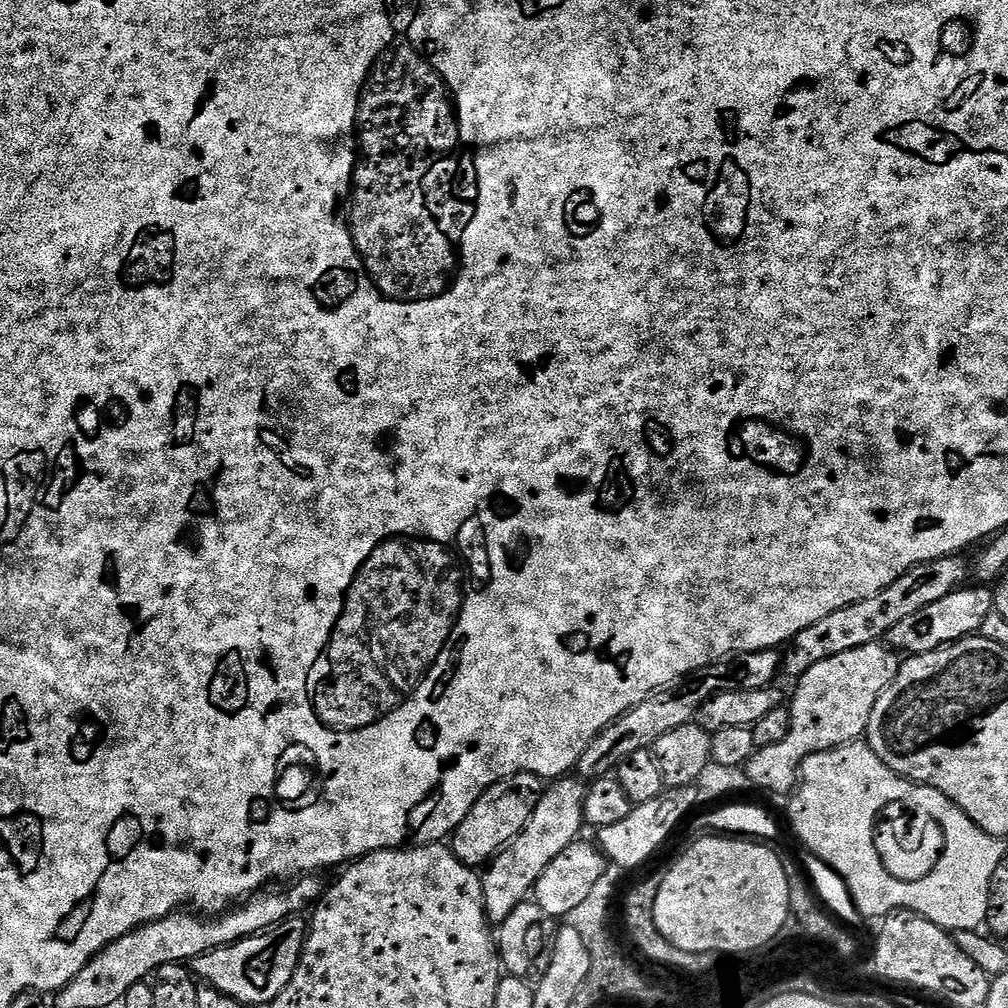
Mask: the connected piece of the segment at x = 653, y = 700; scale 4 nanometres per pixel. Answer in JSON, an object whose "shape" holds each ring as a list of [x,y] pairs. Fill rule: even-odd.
{"shape":[[[767,648],[761,652],[737,652],[735,656],[725,656],[710,666],[699,668],[691,676],[658,692],[653,692],[638,706],[634,706],[626,714],[622,714],[609,728],[599,732],[586,746],[586,754],[575,766],[579,779],[591,782],[609,775],[622,762],[622,758],[630,758],[634,750],[651,749],[662,734],[670,734],[670,730],[678,730],[678,726],[693,723],[696,711],[710,698],[718,694],[730,694],[732,690],[758,690],[769,687],[772,680],[782,672],[782,656],[779,651]]]}

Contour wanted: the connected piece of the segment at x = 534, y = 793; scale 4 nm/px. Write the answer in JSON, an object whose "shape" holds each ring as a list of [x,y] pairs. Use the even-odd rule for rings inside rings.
{"shape":[[[523,772],[514,774],[510,778],[498,781],[494,786],[490,786],[474,802],[470,814],[462,818],[462,822],[456,827],[456,831],[450,837],[450,847],[452,853],[468,868],[479,869],[487,865],[505,848],[530,822],[534,814],[534,806],[542,802],[542,794],[546,787],[545,781],[541,777]]]}

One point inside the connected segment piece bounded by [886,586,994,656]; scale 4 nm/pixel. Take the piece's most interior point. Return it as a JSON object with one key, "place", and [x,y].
{"place":[951,619]}

